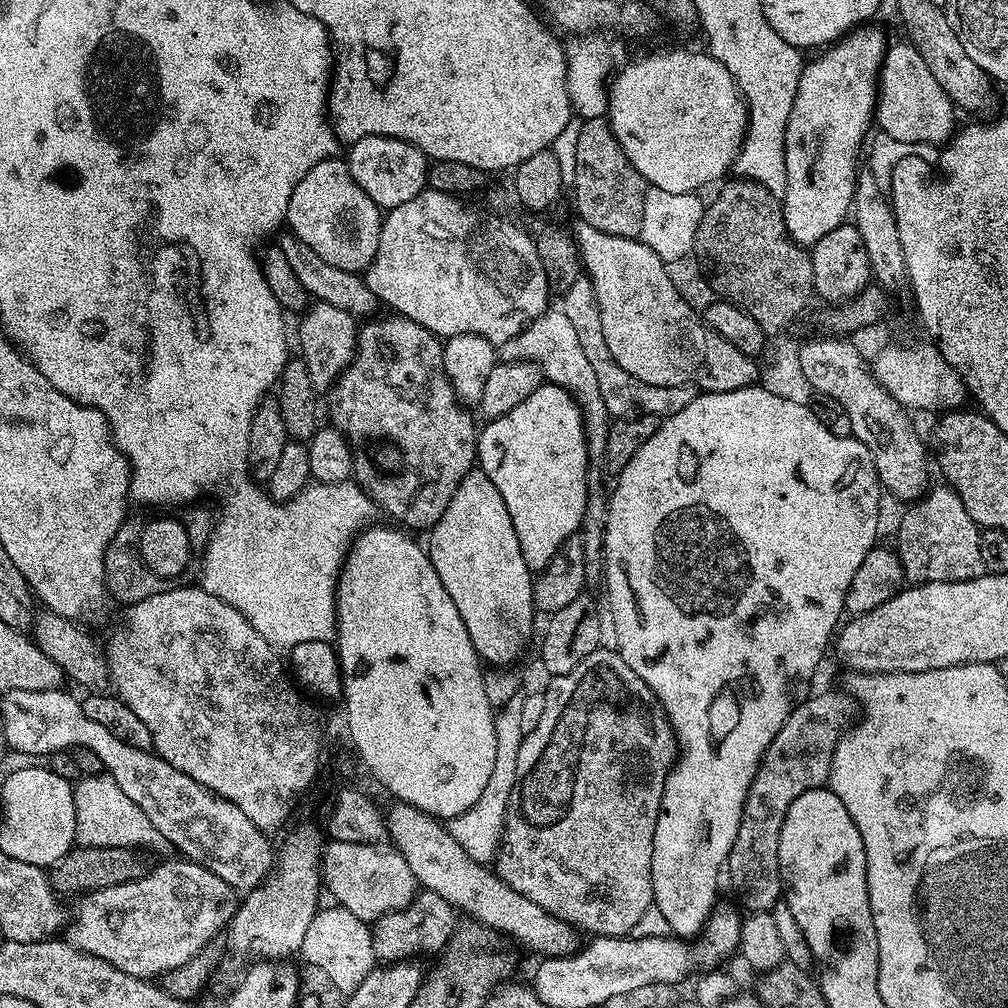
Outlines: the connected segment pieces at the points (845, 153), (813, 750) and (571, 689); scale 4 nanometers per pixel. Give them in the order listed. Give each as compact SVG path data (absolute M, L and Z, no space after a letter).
M857 26L840 37L835 44L825 47L817 60L809 59L802 70L798 90L794 94L794 106L790 110L790 122L786 122L786 190L782 197L786 230L801 246L818 243L830 230L849 219L853 207L858 165L856 155L861 155L862 145L873 127L876 115L877 83L884 53L890 40L880 28Z
M837 690L817 694L804 700L786 718L782 730L778 730L774 742L770 742L766 754L760 759L760 767L744 803L738 838L734 838L734 846L728 855L726 880L732 883L733 890L740 895L739 903L744 903L749 913L771 913L776 899L779 896L781 899L778 842L782 822L786 822L786 810L790 810L790 802L794 802L798 795L827 783L832 770L832 752L856 718L856 703L848 693Z
M599 646L588 657L582 658L568 674L554 676L547 681L548 689L544 688L542 692L545 698L542 718L533 731L524 734L524 741L518 752L518 778L506 806L504 833L494 861L496 875L502 877L511 888L518 890L518 894L530 898L530 902L542 906L542 910L566 921L581 933L592 932L588 934L593 937L629 935L638 920L653 905L650 858L654 846L654 826L658 822L666 778L678 759L676 731L672 729L659 700L650 690L650 686L646 686L646 682L642 682L642 678L638 678L638 674L634 674L630 666L626 666L620 653L608 648Z

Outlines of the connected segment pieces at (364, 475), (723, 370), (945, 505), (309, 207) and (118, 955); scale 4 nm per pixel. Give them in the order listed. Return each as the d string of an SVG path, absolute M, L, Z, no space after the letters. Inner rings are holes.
M348 368L332 385L326 399L328 399L328 416L332 419L329 420L331 427L337 428L348 441L348 447L354 453L355 479L363 488L364 493L371 498L372 503L381 513L389 512L397 520L393 521L405 529L431 529L432 525L438 522L438 518L442 518L442 510L446 510L450 498L454 498L454 490L458 490L458 482L462 482L462 478L466 478L468 471L477 463L478 424L472 421L472 416L468 413L471 411L465 410L457 400L446 374L440 376L440 372L436 372L436 368L412 368L412 372L404 372L404 384L368 384L368 376L364 376L364 368Z
M580 222L574 231L574 243L580 254L580 263L587 279L592 282L596 305L602 322L602 338L606 338L606 350L626 370L650 386L679 388L691 386L700 392L729 392L750 388L757 383L760 368L753 357L742 354L738 346L722 338L713 328L680 297L674 281L668 277L669 265L639 238L607 236L602 230Z
M947 486L929 487L919 500L909 503L896 532L894 551L900 557L904 579L909 585L932 580L973 580L985 575L979 545L982 529L966 514L962 498Z
M340 158L318 162L318 166L314 166L314 170L310 170L306 174L306 178L302 178L302 182L298 182L298 186L294 186L286 221L287 227L292 227L289 228L291 235L306 242L306 246L310 246L310 250L314 250L314 254L318 254L318 258L322 258L322 262L330 262L330 266L343 272L357 274L368 269L373 258L378 254L381 223L382 210L370 199L366 190L362 190L362 186L358 186L358 182L354 182L354 178L348 173L347 163Z
M183 858L175 859L176 860L168 860L165 864L158 865L157 868L155 865L147 875L144 875L137 880L124 882L122 885L118 886L106 886L105 889L94 889L92 892L83 893L83 895L77 899L80 901L76 904L76 913L74 913L73 916L71 913L70 923L66 928L66 939L68 943L74 945L78 950L90 954L94 958L102 958L102 962L110 962L110 966L122 970L122 974L130 974L139 980L162 978L178 966L182 966L186 962L197 959L197 957L203 953L200 951L202 951L203 948L219 934L219 932L221 935L221 933L227 929L228 924L232 920L232 915L236 913L238 892L237 889L230 887L226 882L222 882L222 878L218 878L218 874L206 870L201 864L196 864L193 860L186 860Z

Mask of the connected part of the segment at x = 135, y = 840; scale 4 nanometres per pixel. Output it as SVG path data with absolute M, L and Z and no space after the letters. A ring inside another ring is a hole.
M101 774L98 776L85 776L77 779L74 784L74 814L76 815L76 844L86 847L126 847L137 850L147 850L146 848L161 847L164 844L162 834L154 830L150 818L126 794L122 794L122 786L114 782L111 775Z

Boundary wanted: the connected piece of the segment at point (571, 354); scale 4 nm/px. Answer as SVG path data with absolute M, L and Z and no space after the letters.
M553 311L552 328L544 332L543 323L533 322L520 333L514 340L508 341L506 345L507 359L530 360L533 364L548 366L555 356L560 356L560 377L558 383L561 388L572 393L576 404L584 416L584 433L588 439L589 461L596 462L604 455L606 446L606 434L610 417L606 410L606 402L602 402L602 390L598 390L598 377L594 375L594 366L586 359L586 353L582 351L582 345L578 343L578 333L575 332L573 324L564 316L563 311Z

